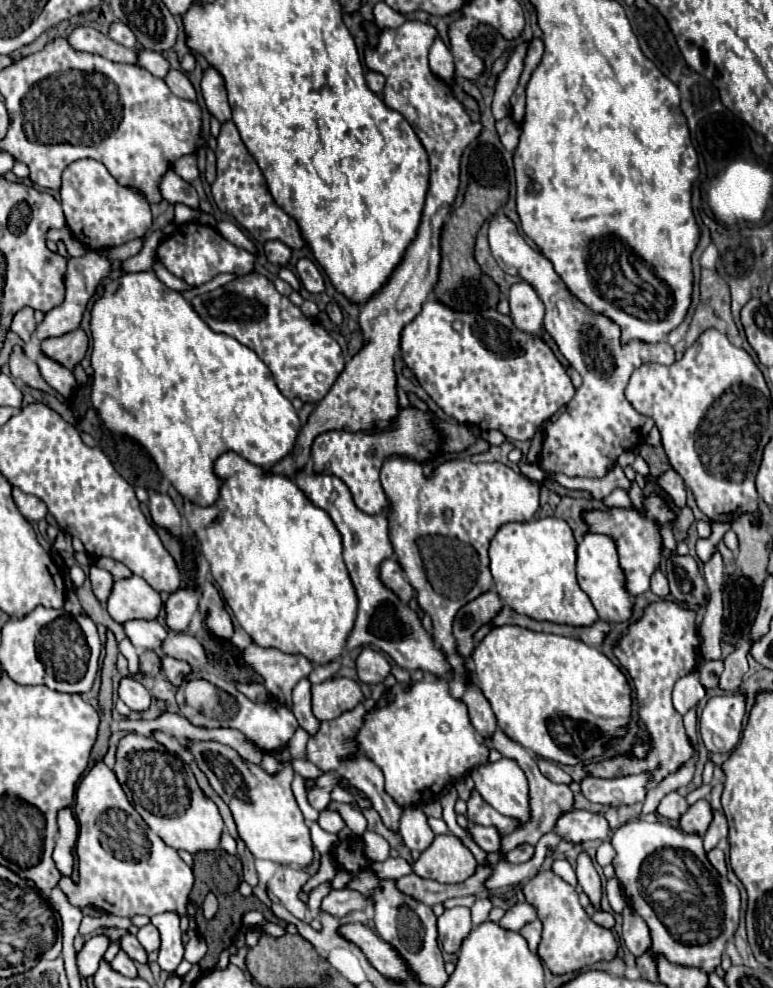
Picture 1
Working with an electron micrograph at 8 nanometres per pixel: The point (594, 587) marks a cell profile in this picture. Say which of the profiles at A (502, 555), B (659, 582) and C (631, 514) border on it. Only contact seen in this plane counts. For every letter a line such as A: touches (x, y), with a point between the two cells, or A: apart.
A: touches (580, 586)
B: apart
C: touches (618, 558)

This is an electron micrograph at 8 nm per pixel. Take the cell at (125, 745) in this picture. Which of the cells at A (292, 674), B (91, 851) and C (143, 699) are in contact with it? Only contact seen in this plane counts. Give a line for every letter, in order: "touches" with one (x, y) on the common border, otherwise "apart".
A: apart
B: touches (126, 794)
C: apart

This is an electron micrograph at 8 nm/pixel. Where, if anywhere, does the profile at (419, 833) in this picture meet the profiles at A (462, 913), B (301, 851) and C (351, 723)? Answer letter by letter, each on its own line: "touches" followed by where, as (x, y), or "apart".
A: apart
B: apart
C: touches (399, 819)

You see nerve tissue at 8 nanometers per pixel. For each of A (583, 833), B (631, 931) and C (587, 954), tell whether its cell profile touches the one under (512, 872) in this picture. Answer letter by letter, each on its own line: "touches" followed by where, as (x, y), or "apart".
A: touches (559, 834)
B: apart
C: touches (534, 876)

